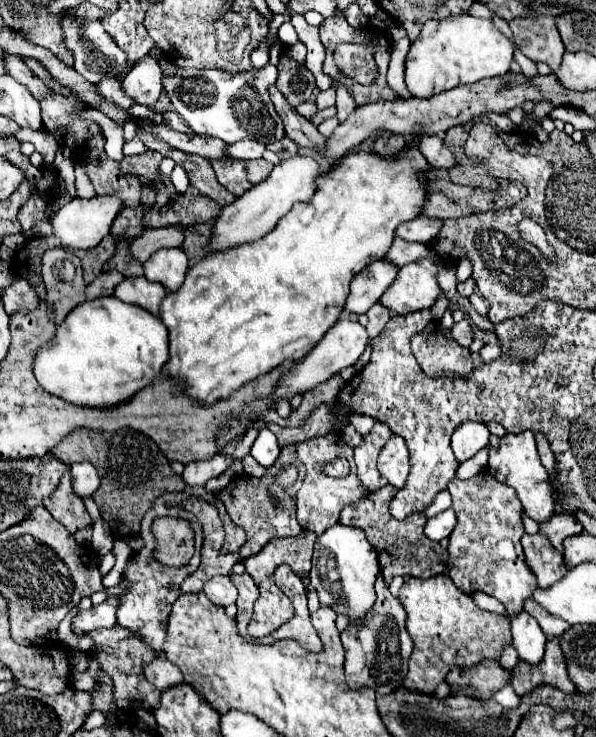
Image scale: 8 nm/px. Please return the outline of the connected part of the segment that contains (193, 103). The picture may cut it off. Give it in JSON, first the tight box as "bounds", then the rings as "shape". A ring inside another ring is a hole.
{"bounds":[160,57,284,145],"shape":[[[160,57],[160,71],[162,85],[170,103],[198,135],[218,137],[228,145],[246,137],[268,145],[284,137],[284,125],[276,115],[268,95],[268,85],[272,79],[276,79],[274,65],[266,65],[260,71],[236,75],[222,69],[202,69],[196,73],[196,69],[182,69],[174,63],[166,63],[166,57]]]}

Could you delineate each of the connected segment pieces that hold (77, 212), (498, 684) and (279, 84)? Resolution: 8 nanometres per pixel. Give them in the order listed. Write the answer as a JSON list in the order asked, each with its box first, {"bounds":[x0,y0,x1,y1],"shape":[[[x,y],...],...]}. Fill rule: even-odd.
[{"bounds":[52,193,124,249],"shape":[[[110,193],[110,195],[94,195],[90,199],[76,197],[74,201],[70,201],[66,207],[62,207],[52,217],[54,235],[60,239],[62,247],[92,249],[92,247],[96,247],[110,233],[112,221],[116,219],[116,215],[120,213],[122,207],[124,207],[124,203],[122,203],[122,199],[116,193]]]},{"bounds":[446,663,512,701],"shape":[[[482,663],[480,667],[470,667],[470,669],[454,667],[448,673],[446,683],[450,689],[470,685],[476,691],[476,695],[472,695],[472,697],[478,701],[486,701],[492,697],[492,693],[496,693],[504,685],[508,685],[510,677],[512,677],[510,671],[504,671],[500,667],[500,663]]]},{"bounds":[276,57,316,107],"shape":[[[282,57],[278,63],[276,89],[292,107],[298,107],[310,99],[312,91],[316,89],[316,81],[304,65],[296,65],[296,61]]]}]

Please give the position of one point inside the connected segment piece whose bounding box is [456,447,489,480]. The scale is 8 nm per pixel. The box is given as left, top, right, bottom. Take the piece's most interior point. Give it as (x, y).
(473, 466)

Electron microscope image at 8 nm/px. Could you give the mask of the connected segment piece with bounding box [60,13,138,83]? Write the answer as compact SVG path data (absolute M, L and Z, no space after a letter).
M64 13L60 17L60 27L62 27L62 35L64 35L64 45L74 57L74 69L90 83L98 83L104 77L120 79L120 73L126 67L134 67L138 63L138 61L130 63L130 59L126 59L126 53L108 37L108 33L104 31L100 21L80 21L76 15Z

